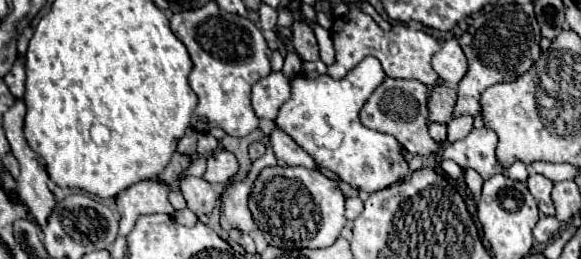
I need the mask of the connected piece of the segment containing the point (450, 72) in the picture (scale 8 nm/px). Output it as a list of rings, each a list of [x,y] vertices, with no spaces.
[[[449,39],[443,43],[441,51],[433,55],[433,69],[445,83],[459,83],[467,73],[467,59],[461,51],[457,39]]]

